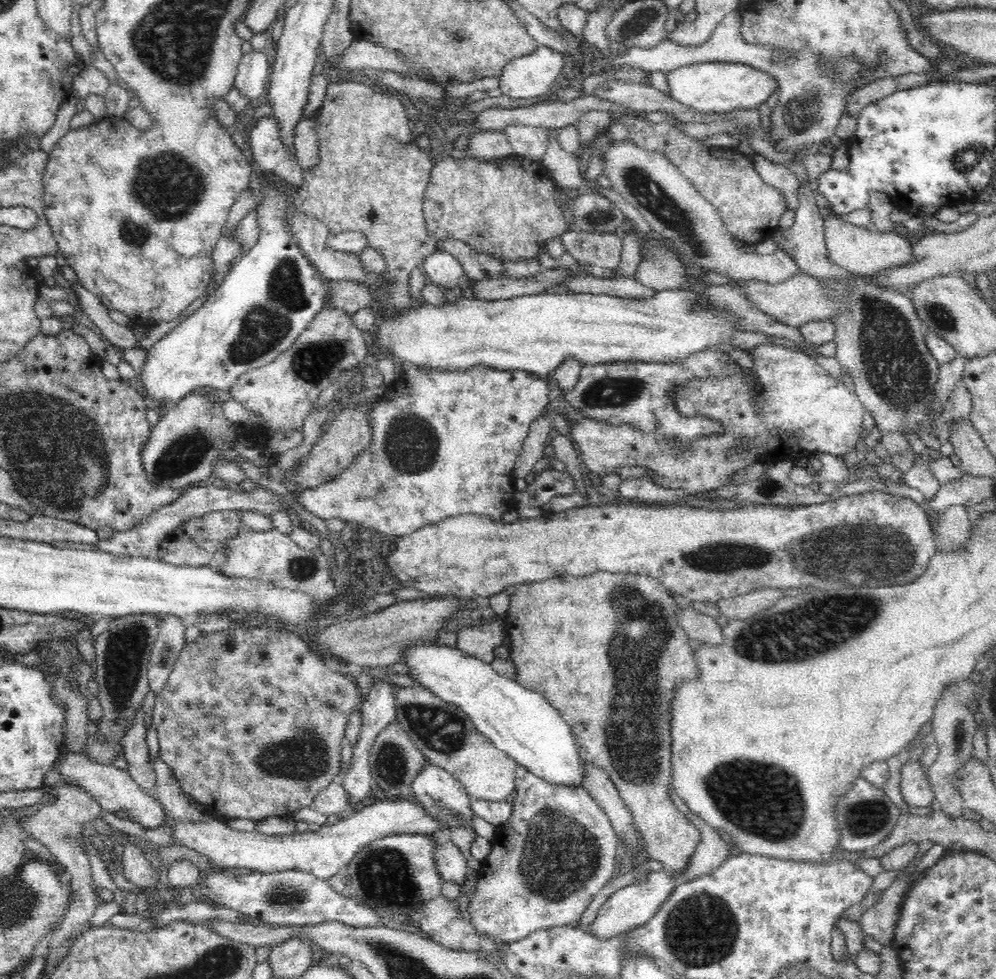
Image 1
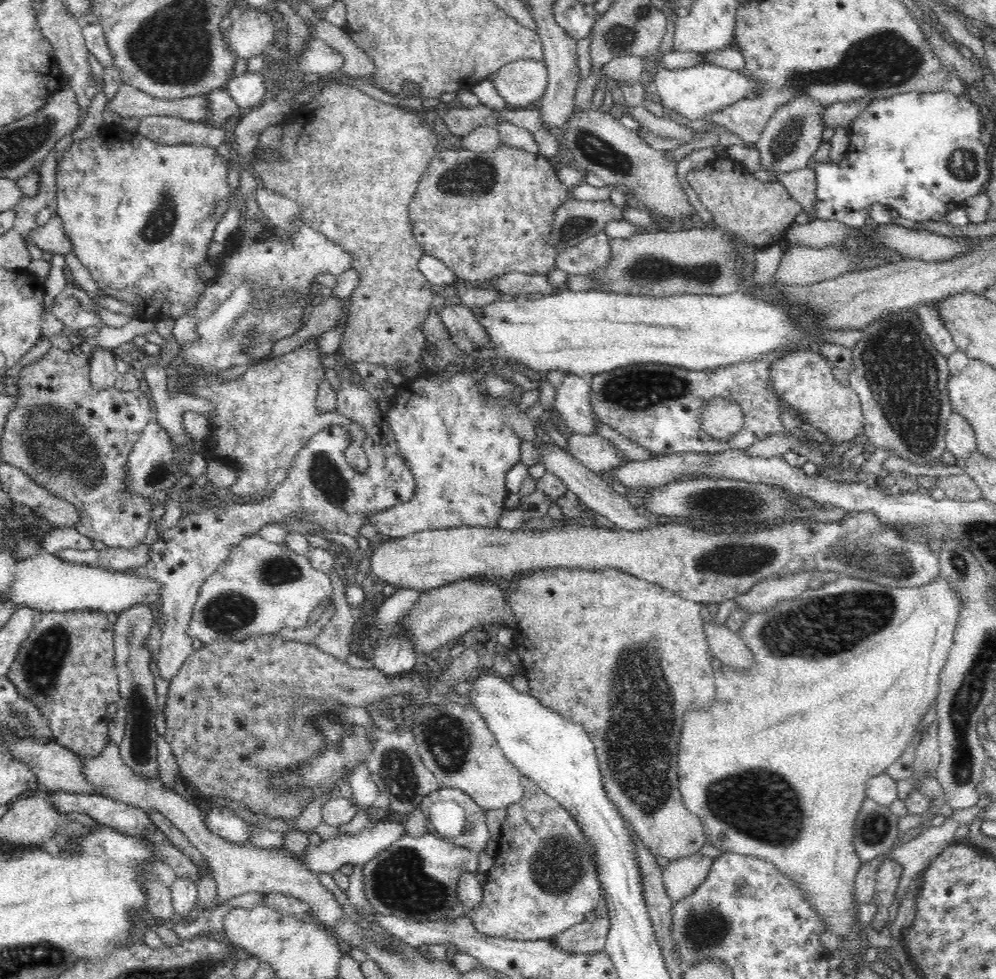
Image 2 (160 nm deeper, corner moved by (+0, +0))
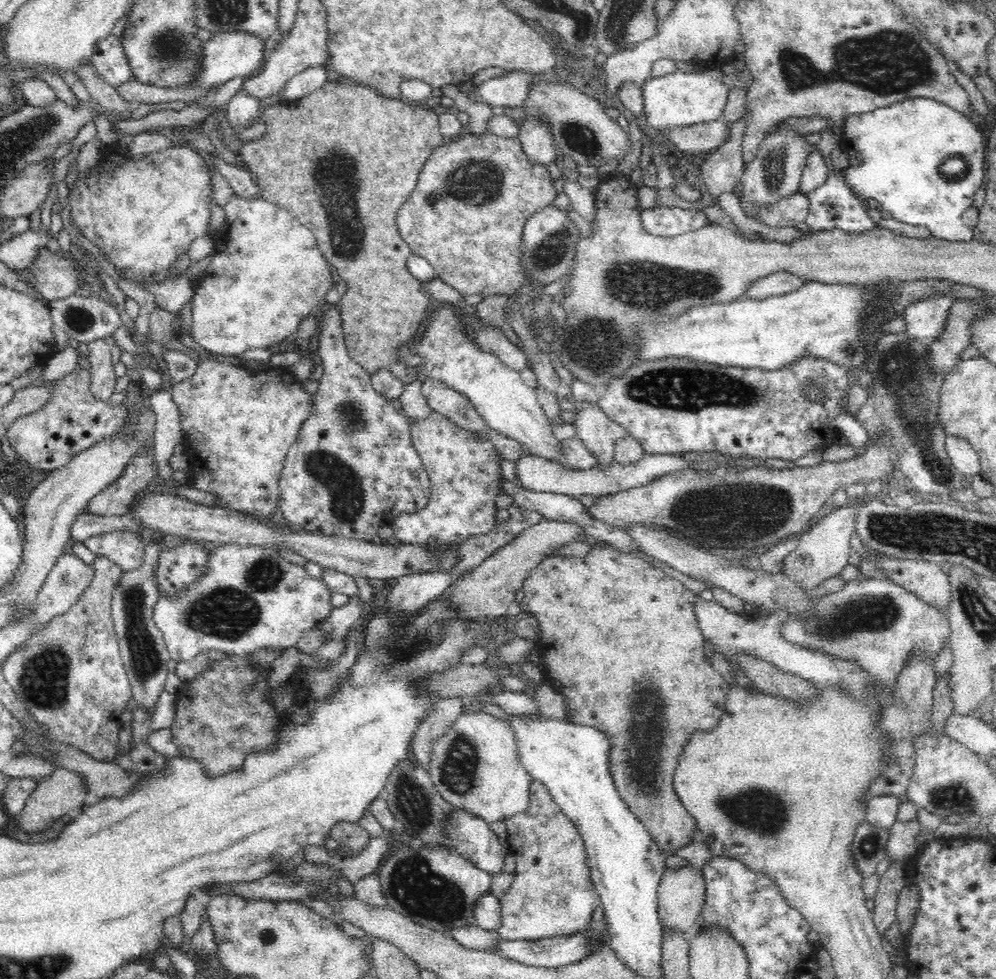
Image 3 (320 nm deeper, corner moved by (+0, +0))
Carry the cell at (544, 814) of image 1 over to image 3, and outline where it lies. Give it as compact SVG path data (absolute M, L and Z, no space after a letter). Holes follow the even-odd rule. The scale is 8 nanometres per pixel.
M532 796L526 812L514 814L505 820L509 850L514 855L516 868L511 887L499 900L502 906L502 926L496 932L499 938L509 941L537 941L583 932L592 926L602 907L601 899L591 879L588 853L576 825L554 802L550 802L550 806L548 802L538 802L538 804L534 802L536 800Z

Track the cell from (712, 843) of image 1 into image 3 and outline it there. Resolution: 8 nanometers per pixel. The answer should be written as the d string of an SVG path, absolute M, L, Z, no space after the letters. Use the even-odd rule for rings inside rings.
M688 865L679 869L667 869L658 886L658 916L663 930L685 932L696 925L702 914L706 897L706 883L702 867Z

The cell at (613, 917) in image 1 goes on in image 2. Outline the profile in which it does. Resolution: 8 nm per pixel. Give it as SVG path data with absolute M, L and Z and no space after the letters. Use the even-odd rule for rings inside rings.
M604 913L600 918L588 920L571 926L551 939L553 944L568 952L596 954L605 950L605 942L609 933L609 916Z

